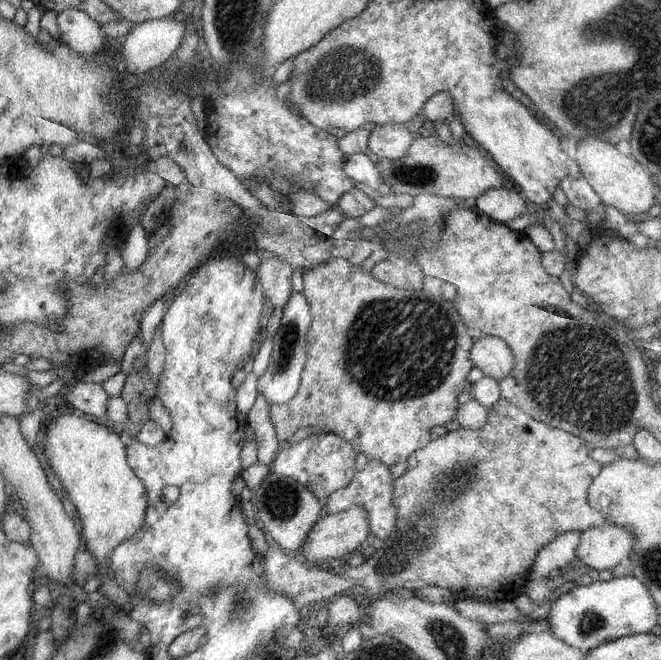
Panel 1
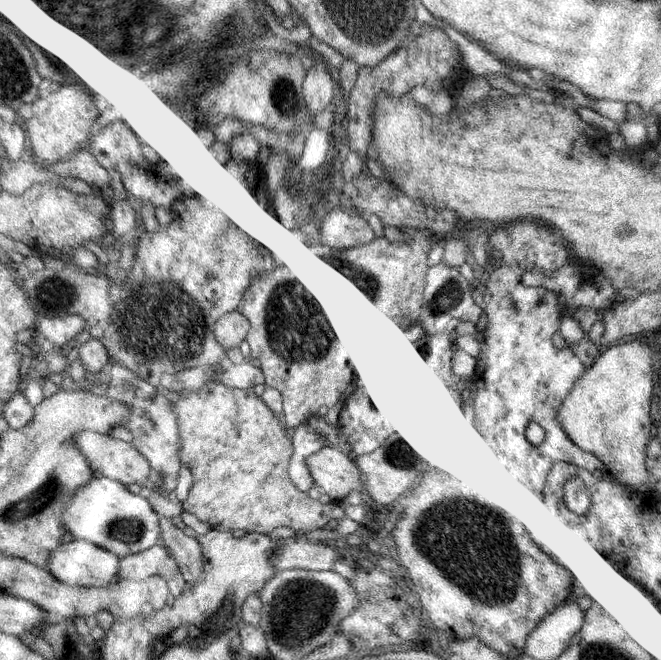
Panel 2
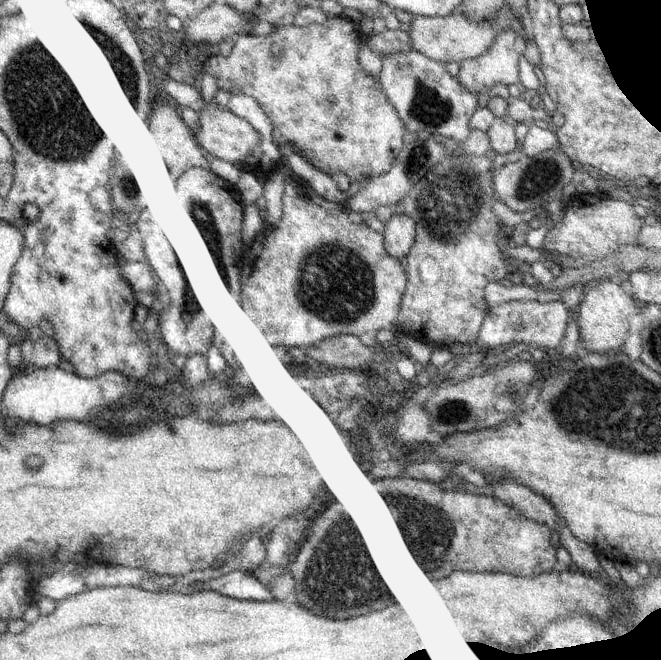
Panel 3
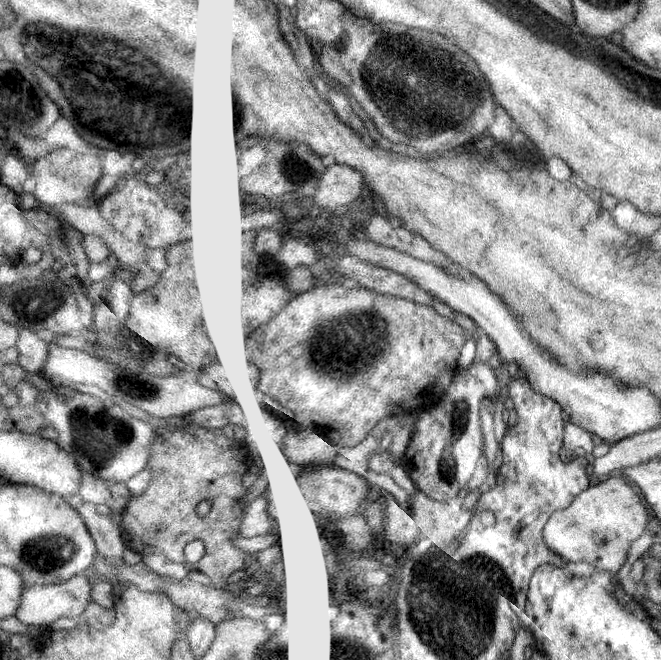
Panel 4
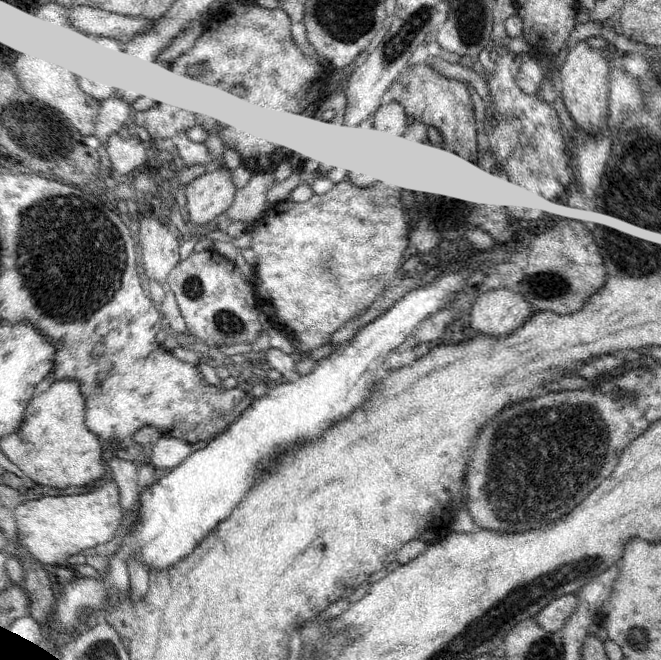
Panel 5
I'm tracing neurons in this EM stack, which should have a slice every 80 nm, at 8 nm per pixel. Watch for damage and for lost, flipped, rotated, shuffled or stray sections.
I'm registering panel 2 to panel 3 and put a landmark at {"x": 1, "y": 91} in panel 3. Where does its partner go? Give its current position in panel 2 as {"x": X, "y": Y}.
{"x": 529, "y": 588}

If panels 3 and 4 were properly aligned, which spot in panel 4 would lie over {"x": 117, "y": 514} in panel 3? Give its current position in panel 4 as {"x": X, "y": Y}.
{"x": 594, "y": 277}

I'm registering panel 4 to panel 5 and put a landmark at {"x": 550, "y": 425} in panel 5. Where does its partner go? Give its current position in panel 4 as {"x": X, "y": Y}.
{"x": 394, "y": 98}

